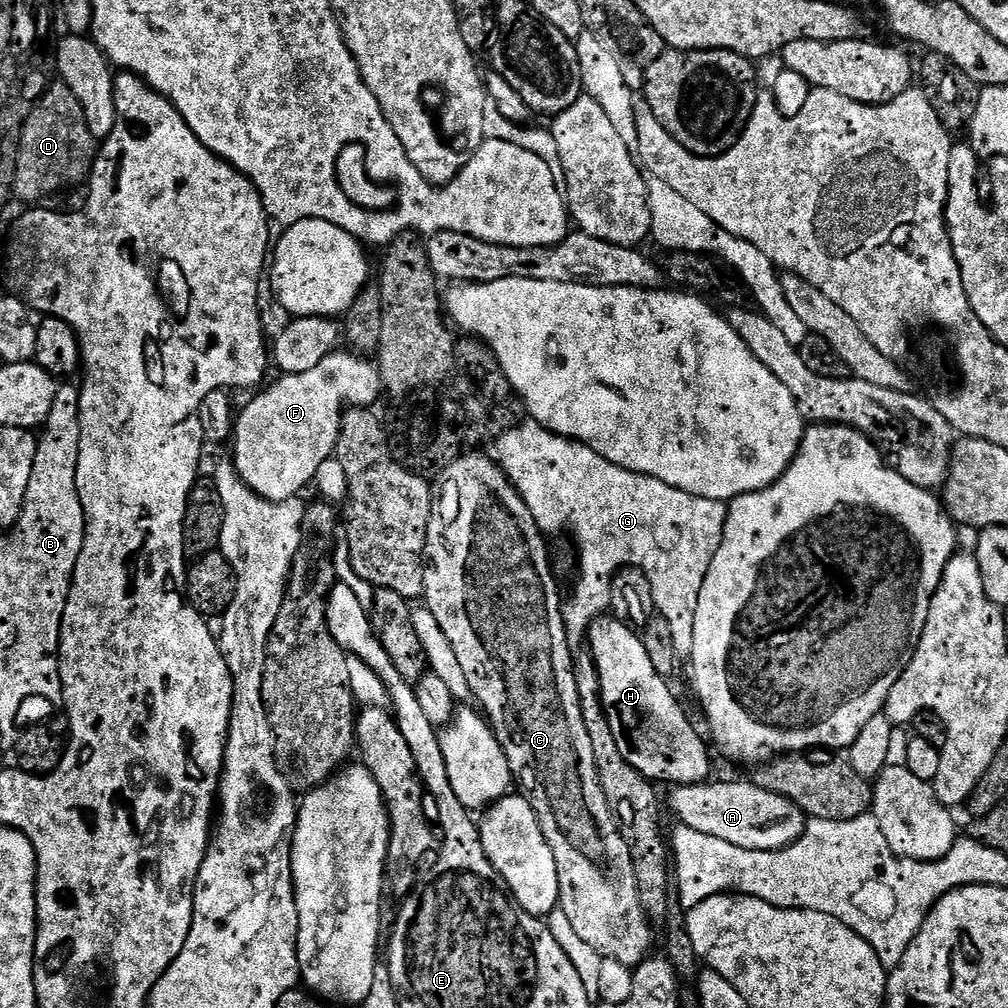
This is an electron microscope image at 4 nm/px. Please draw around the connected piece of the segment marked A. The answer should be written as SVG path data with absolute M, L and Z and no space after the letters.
M705 782L677 785L670 791L670 808L683 827L746 850L774 850L792 845L804 833L808 818L789 799L752 783Z

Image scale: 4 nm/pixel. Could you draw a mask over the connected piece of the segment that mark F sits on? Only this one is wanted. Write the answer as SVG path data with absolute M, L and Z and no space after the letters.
M337 350L322 358L314 370L306 370L306 374L281 375L277 384L270 385L265 392L258 393L244 409L239 409L230 441L230 459L236 465L236 473L244 485L255 496L282 502L299 497L300 491L313 483L318 466L334 456L340 433L340 417L346 409L349 406L366 408L375 405L375 400L382 396L380 369L368 360L371 359L351 350Z

